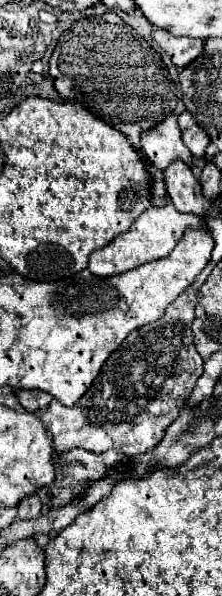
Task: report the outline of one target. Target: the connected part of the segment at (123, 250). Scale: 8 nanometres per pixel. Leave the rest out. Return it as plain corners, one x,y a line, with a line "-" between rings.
170,202
164,204
164,206
152,206
148,212
142,212
140,218
132,224
132,228
114,238
108,246
96,250
90,254
90,264
88,264
88,270
96,276
116,276
116,274
122,274
122,272
128,272
136,266
142,266
150,260
160,260
164,256
168,256
176,244
180,242
180,238
184,236
184,232
192,228
192,230
200,230
200,228
206,228
206,220
204,216
198,216
198,214
182,214
178,212

